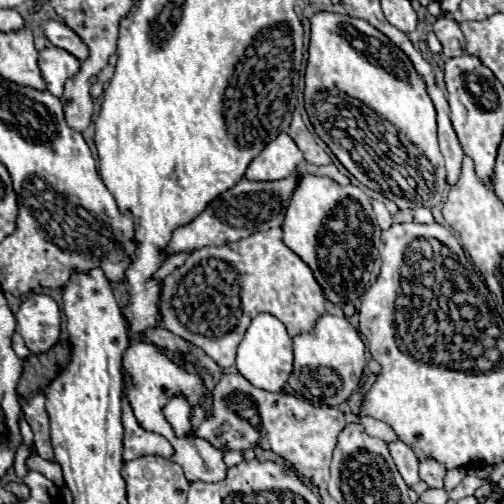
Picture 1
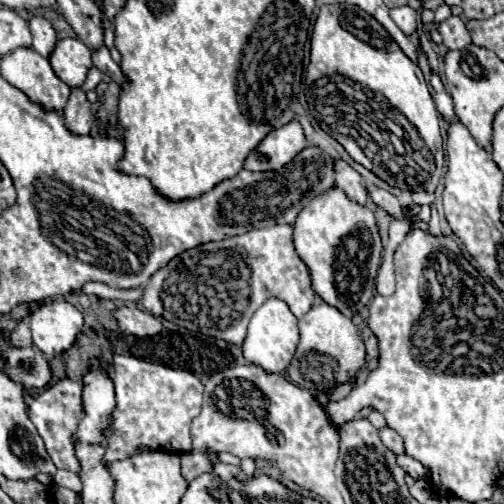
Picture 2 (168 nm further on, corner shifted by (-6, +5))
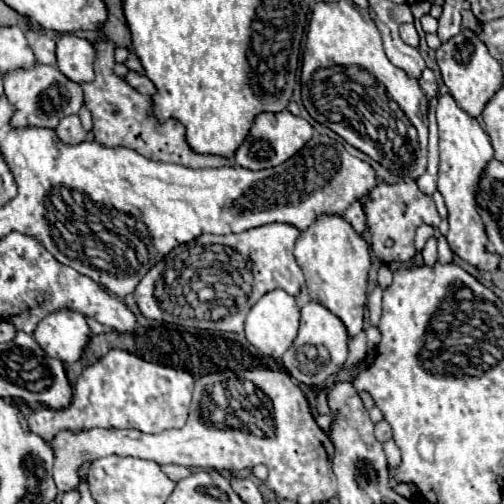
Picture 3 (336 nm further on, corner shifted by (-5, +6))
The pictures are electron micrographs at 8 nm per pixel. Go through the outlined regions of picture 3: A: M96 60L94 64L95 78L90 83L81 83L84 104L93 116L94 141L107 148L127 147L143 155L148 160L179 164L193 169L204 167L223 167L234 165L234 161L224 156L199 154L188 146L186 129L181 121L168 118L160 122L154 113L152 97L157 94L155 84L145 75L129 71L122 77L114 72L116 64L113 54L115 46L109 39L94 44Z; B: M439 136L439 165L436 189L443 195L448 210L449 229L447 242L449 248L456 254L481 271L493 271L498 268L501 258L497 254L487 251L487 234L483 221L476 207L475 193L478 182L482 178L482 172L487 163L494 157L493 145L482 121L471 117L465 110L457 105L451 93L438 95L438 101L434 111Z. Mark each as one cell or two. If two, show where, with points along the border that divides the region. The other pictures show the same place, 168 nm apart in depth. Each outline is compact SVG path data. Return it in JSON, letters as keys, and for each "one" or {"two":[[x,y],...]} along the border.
{"A":{"two":[[124,77],[139,92],[152,96]]},"B":"one"}

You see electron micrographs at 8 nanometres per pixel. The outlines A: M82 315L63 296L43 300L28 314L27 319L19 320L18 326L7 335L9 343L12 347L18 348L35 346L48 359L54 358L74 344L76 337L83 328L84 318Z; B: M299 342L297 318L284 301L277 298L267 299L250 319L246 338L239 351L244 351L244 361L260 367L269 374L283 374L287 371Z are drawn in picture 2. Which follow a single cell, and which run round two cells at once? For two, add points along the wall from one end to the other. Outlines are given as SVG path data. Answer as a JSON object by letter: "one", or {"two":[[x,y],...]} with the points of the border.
{"A":{"two":[[27,318],[30,332],[33,345]]},"B":"one"}

